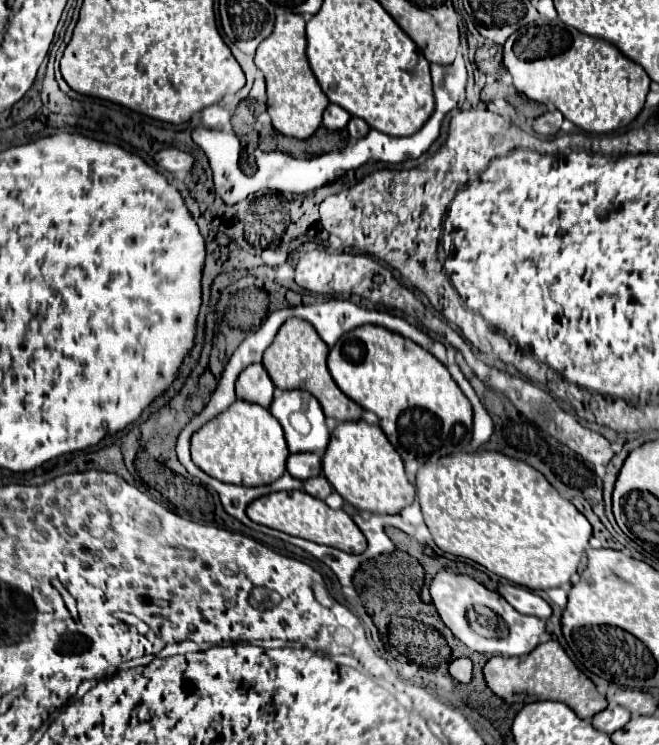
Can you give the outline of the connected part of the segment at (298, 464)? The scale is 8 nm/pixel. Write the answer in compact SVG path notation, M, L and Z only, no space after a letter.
M315 453L289 455L287 473L291 473L295 479L301 479L301 481L317 477L321 473L321 457Z

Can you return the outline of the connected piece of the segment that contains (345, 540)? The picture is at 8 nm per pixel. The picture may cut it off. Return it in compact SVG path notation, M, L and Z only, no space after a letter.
M277 491L265 497L255 499L249 507L247 507L247 515L251 517L251 521L289 533L289 535L297 535L301 539L309 539L321 545L329 545L341 551L349 551L349 553L363 553L367 549L367 541L363 537L363 533L359 531L359 527L355 525L355 521L343 511L335 511L331 509L325 501L311 497L309 493L303 491Z

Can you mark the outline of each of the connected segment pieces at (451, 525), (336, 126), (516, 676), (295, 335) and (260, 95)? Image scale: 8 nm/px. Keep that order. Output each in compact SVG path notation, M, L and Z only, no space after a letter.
M460 451L433 459L431 465L417 471L415 485L425 523L439 549L479 563L491 573L533 591L567 583L577 571L581 555L593 535L593 527L587 517L579 513L571 501L563 499L543 473L499 451Z
M329 105L329 107L325 109L325 113L323 113L323 125L325 125L329 131L339 131L339 129L343 129L343 127L349 123L349 119L351 119L351 115L349 115L345 109L341 109L339 105Z
M557 641L541 643L525 657L491 657L483 667L483 675L489 689L507 703L523 703L523 695L531 699L555 699L569 705L581 719L595 717L607 707L607 699L597 691L595 683L575 667Z
M287 319L285 325L279 329L273 345L267 347L263 355L263 365L275 387L309 391L319 399L327 417L333 417L337 421L359 421L363 409L335 385L327 369L327 355L329 355L327 343L319 337L319 333L315 333L315 329L311 329L311 325L307 325L307 321Z
M263 78L256 79L250 90L249 97L261 102L267 101L266 83Z

